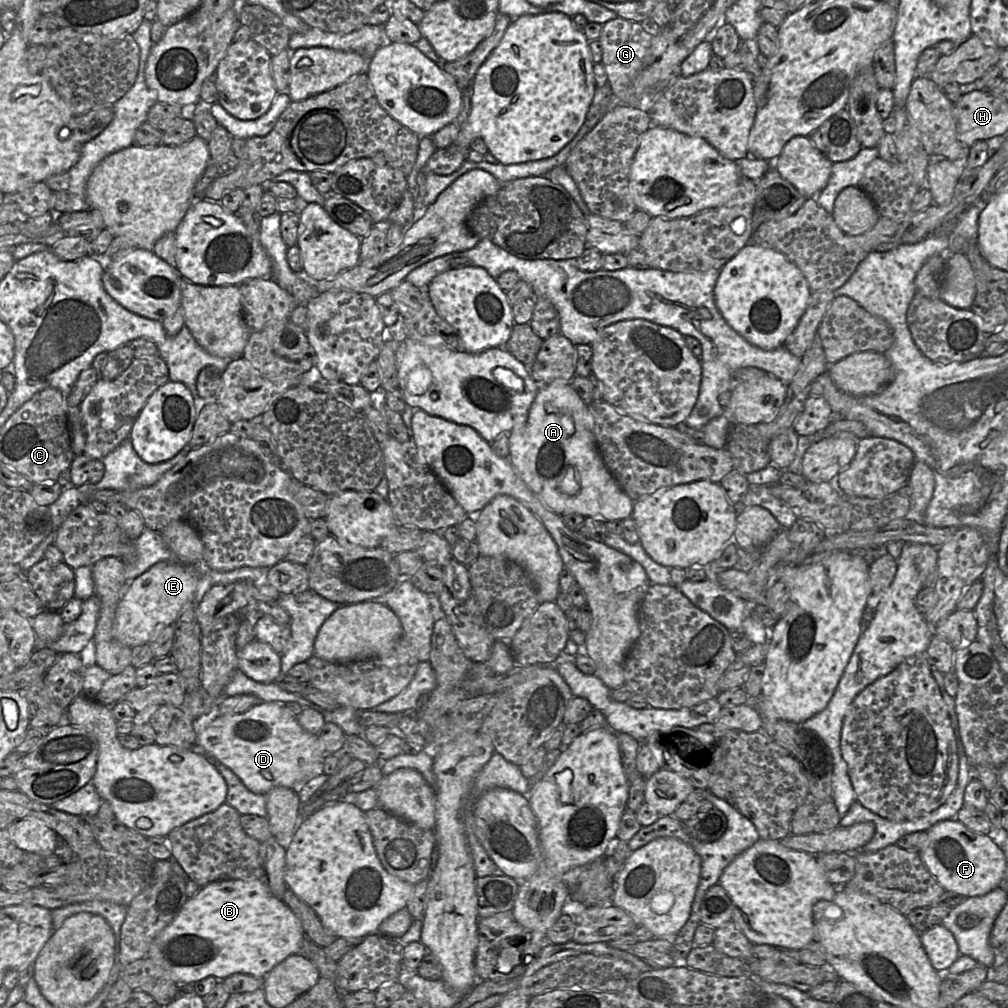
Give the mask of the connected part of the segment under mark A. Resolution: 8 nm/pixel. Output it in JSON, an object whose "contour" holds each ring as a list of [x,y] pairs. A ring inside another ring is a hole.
{"contour":[[[555,381],[540,385],[526,423],[508,433],[508,443],[509,460],[517,474],[539,499],[557,514],[577,513],[584,517],[593,516],[603,520],[624,520],[632,517],[634,500],[621,488],[606,467],[594,435],[593,416],[571,382]],[[569,466],[575,467],[580,476],[580,489],[574,495],[568,495],[559,488],[560,479]]]}

